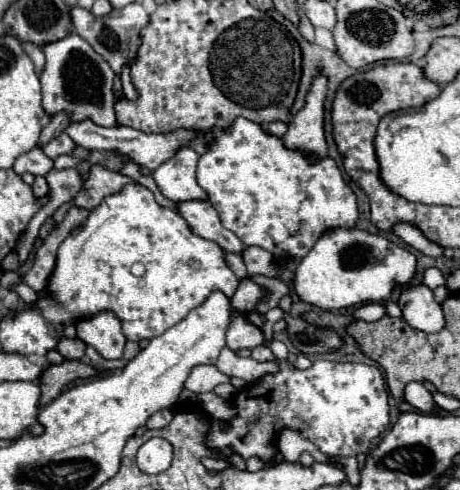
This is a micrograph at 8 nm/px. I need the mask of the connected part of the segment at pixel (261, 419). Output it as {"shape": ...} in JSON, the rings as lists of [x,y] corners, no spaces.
{"shape":[[[317,360],[311,368],[297,370],[289,362],[281,362],[277,374],[267,374],[257,384],[237,392],[233,404],[239,416],[229,422],[227,432],[213,420],[207,444],[227,456],[237,450],[243,458],[259,456],[265,462],[277,452],[277,440],[285,428],[297,430],[325,454],[355,456],[369,452],[371,440],[389,426],[385,380],[379,368],[369,364]]]}

